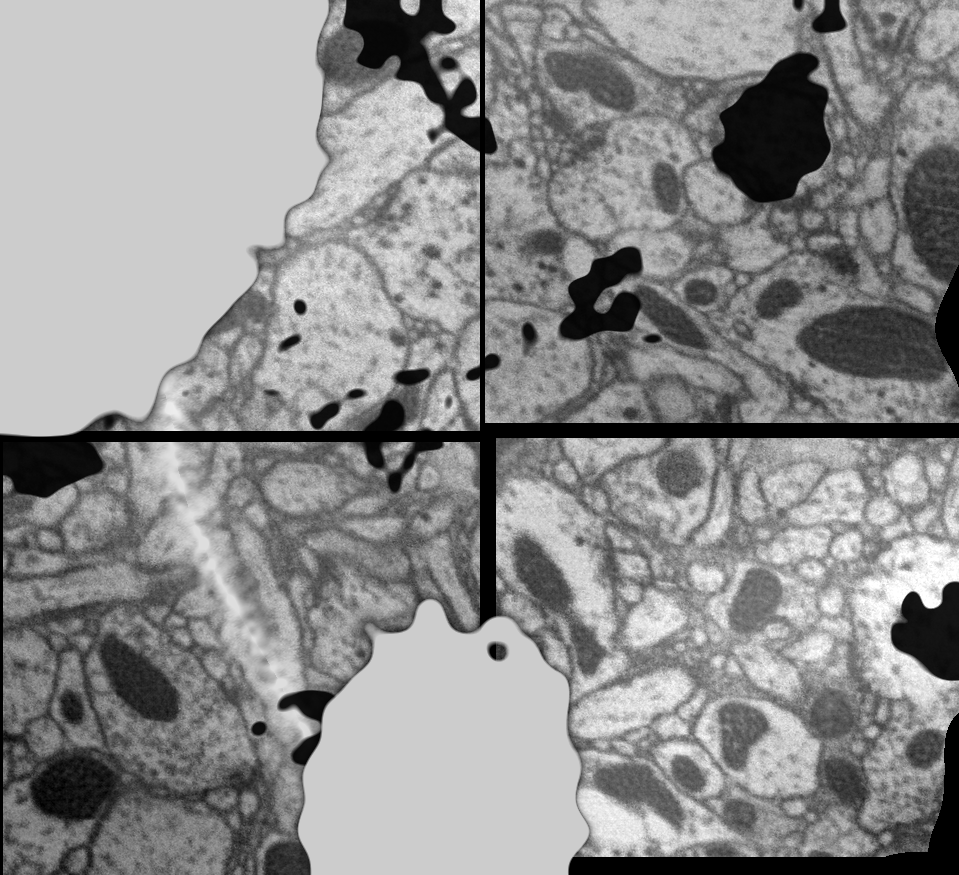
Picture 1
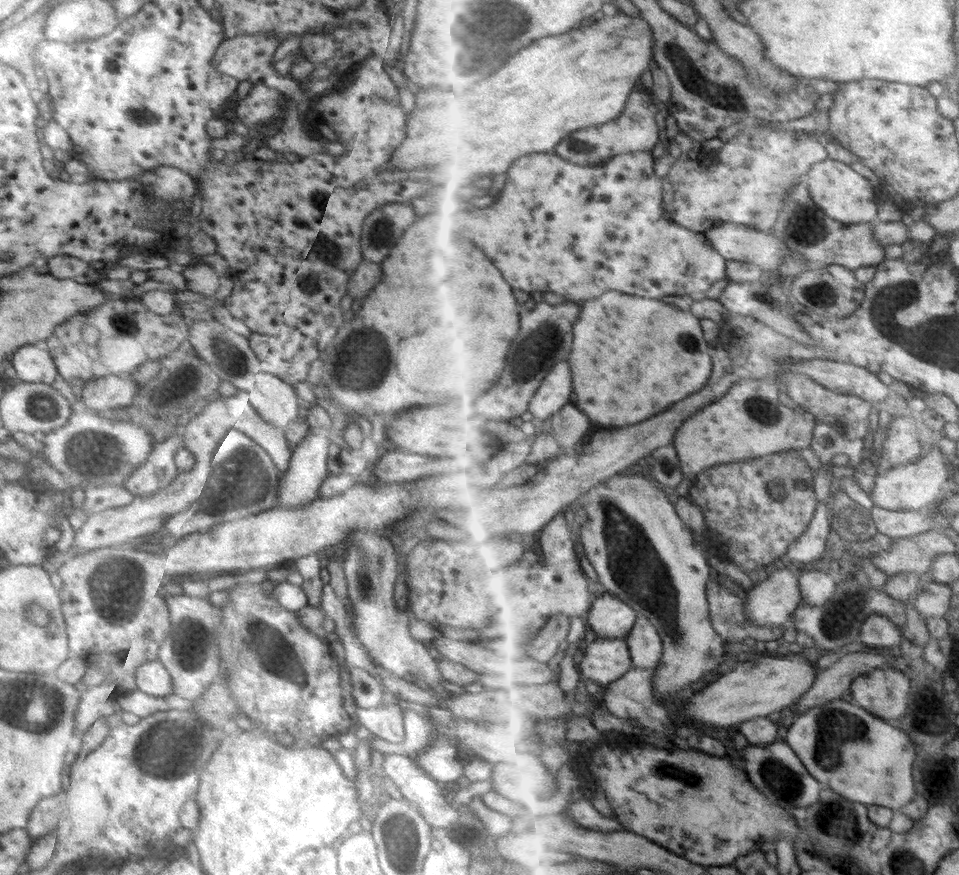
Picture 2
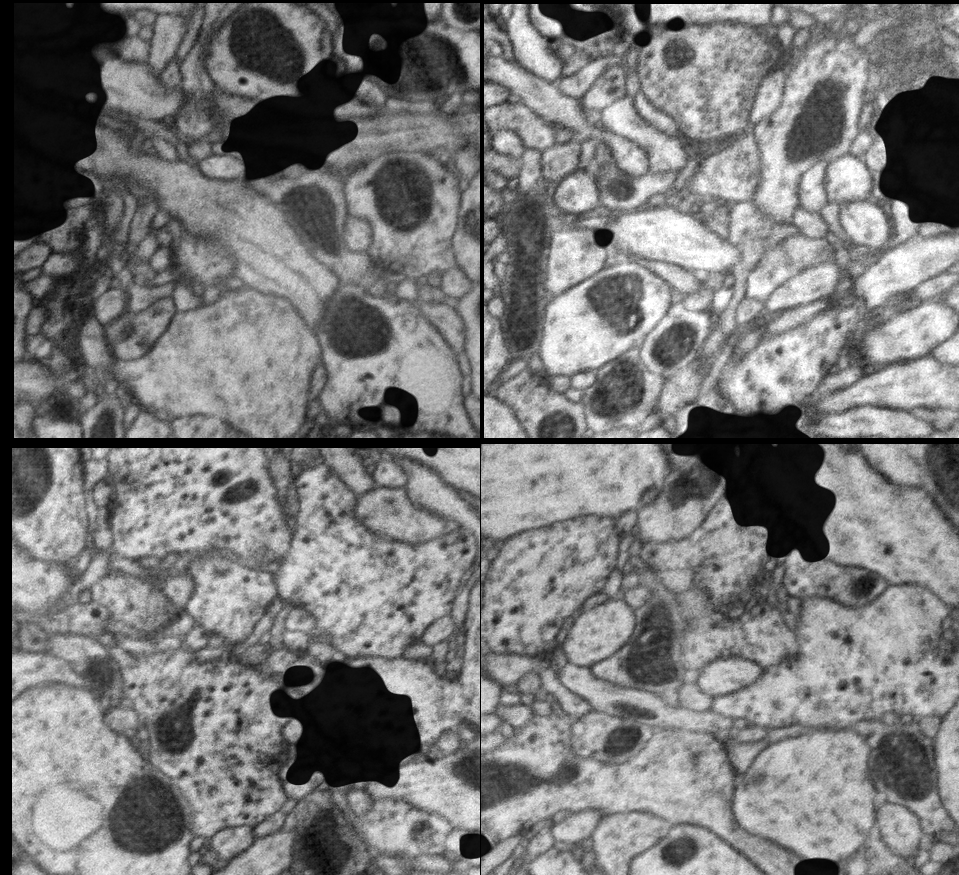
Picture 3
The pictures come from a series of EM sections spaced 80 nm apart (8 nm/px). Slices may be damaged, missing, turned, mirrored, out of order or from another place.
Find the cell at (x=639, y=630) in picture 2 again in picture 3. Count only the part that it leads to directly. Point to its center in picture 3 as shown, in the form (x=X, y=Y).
(x=813, y=193)

